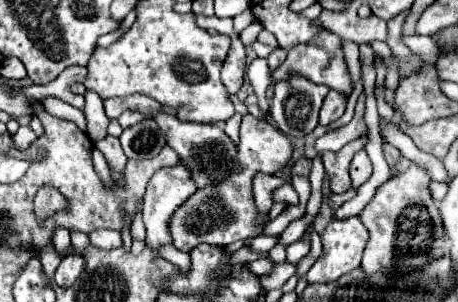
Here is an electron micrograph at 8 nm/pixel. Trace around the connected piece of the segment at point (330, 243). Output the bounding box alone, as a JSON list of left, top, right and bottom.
[305,217,367,283]

